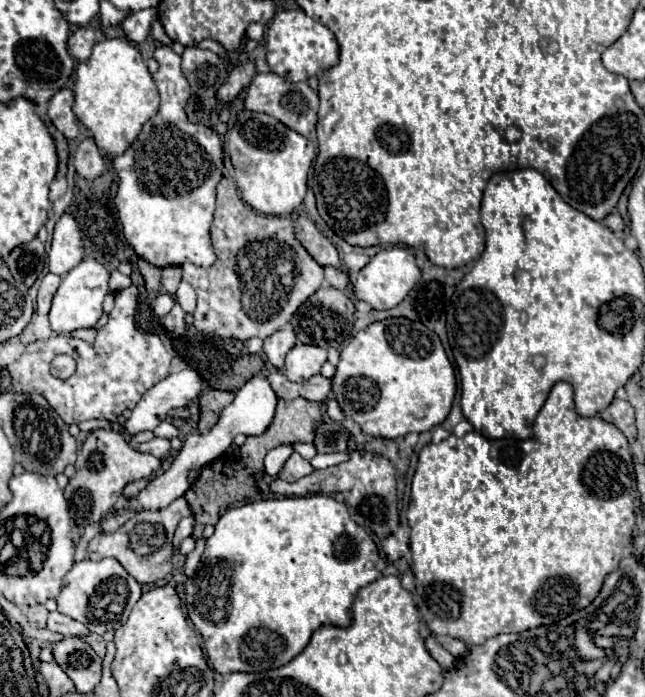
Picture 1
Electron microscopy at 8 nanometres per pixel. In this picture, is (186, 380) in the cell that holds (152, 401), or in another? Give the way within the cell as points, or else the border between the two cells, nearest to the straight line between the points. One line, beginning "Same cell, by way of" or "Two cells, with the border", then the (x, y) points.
Same cell, by way of (168, 387)

